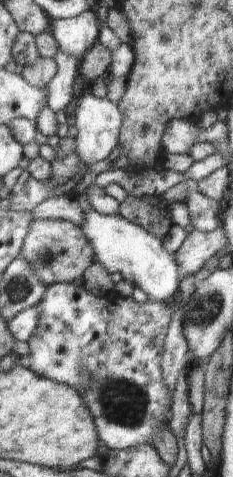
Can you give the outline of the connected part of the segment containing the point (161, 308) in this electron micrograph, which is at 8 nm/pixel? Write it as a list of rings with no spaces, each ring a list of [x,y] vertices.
[[[56,283],[50,285],[42,295],[42,300],[37,302],[35,306],[40,311],[39,321],[37,322],[37,330],[34,329],[32,336],[27,340],[30,348],[29,353],[29,365],[28,369],[32,369],[34,374],[38,376],[53,380],[57,383],[62,383],[71,386],[73,389],[78,390],[78,394],[83,398],[87,409],[92,415],[94,424],[96,425],[97,435],[99,442],[107,446],[114,451],[122,451],[125,449],[134,448],[136,446],[142,446],[144,444],[151,444],[153,434],[162,426],[168,422],[169,406],[171,405],[172,393],[170,393],[164,386],[161,375],[161,352],[165,341],[165,336],[172,318],[174,311],[180,308],[182,300],[176,298],[172,303],[163,303],[152,299],[146,300],[146,302],[137,303],[132,297],[123,297],[116,290],[113,290],[111,294],[104,296],[96,296],[89,293],[82,285],[82,283]]]

